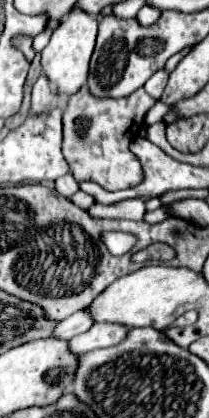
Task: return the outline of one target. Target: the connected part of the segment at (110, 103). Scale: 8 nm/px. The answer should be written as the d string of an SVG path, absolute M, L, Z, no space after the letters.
M83 85L81 91L77 91L77 95L73 95L69 99L67 109L63 113L63 155L71 167L73 177L79 183L93 181L93 183L97 183L109 191L129 189L129 187L135 187L137 183L141 183L143 167L141 167L139 159L133 155L133 151L129 149L129 145L139 135L139 131L145 123L145 115L153 105L155 105L155 99L151 95L147 95L145 89L137 89L127 97L113 99L113 97L95 97L89 91L89 87Z

